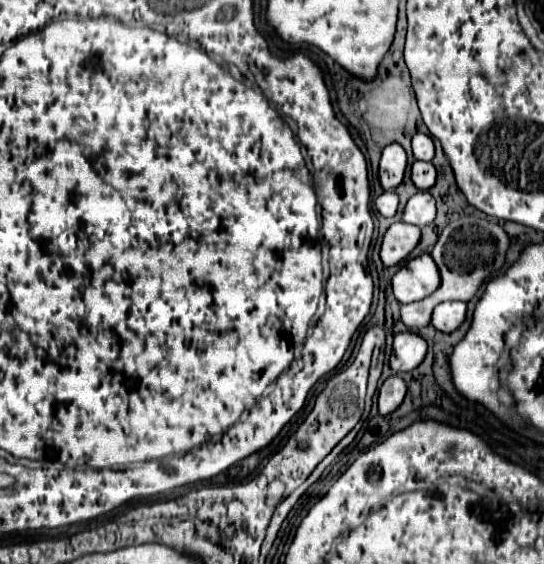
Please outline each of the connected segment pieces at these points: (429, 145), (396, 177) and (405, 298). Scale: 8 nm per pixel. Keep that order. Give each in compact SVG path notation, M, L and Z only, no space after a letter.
M415 134L413 136L413 156L415 156L415 160L423 160L423 162L433 160L435 146L427 134Z
M389 144L379 162L379 184L383 190L393 190L401 184L403 172L407 166L407 156L405 150L399 144Z
M429 254L411 258L399 272L393 276L393 296L401 304L411 304L427 298L435 288L439 288L439 270L435 260Z

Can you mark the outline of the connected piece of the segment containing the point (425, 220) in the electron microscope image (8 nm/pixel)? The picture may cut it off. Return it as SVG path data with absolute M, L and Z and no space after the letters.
M417 192L413 198L409 198L401 220L419 228L431 224L435 220L435 198L427 192Z

